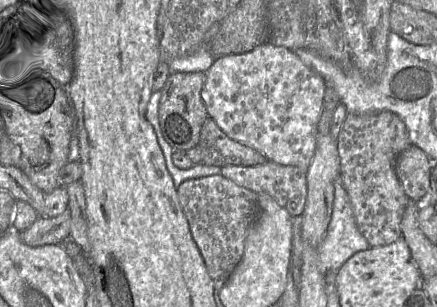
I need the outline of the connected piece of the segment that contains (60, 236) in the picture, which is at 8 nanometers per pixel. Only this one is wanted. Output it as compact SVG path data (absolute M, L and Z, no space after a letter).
M70 212L47 218L38 216L25 230L20 231L21 240L29 246L61 244L70 235Z

